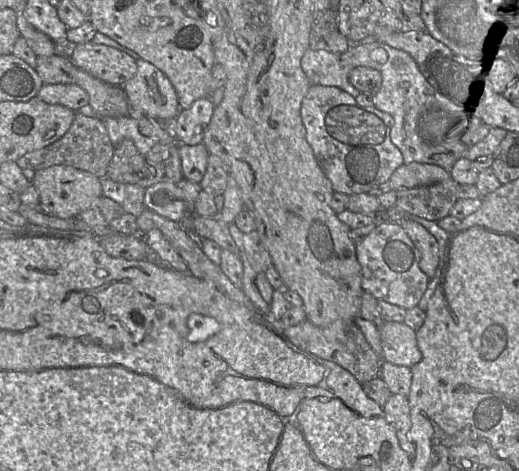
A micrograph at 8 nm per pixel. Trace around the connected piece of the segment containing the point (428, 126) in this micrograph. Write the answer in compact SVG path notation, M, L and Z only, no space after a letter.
M375 37L351 43L343 53L308 48L301 59L301 67L311 85L336 86L354 98L359 94L349 82L349 73L357 66L380 71L382 83L373 97L373 105L392 116L390 137L401 151L405 164L431 163L450 171L454 163L464 157L461 134L465 131L466 111L458 103L435 91L407 52L378 41Z

